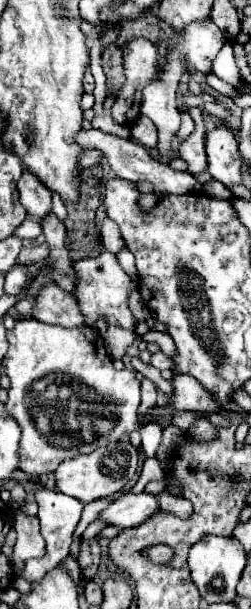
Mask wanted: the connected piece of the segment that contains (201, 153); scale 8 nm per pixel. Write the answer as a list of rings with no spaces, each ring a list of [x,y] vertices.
[[[191,108],[189,114],[195,120],[195,130],[179,146],[179,156],[187,162],[191,174],[201,174],[201,172],[207,170],[207,152],[205,152],[205,134],[207,134],[207,128],[203,124],[203,116],[201,116],[199,108]]]

